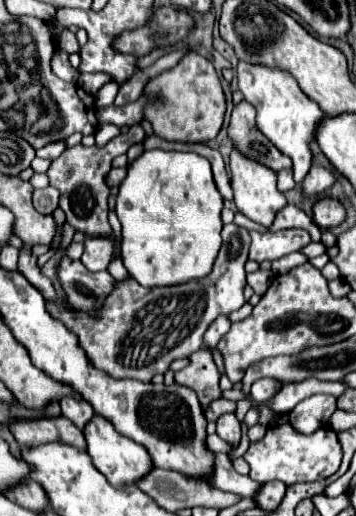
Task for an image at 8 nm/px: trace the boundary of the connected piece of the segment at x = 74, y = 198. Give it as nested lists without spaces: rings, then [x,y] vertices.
[[[140,124],[130,126],[126,134],[120,134],[112,138],[106,146],[84,146],[76,144],[72,148],[66,148],[56,160],[52,160],[48,168],[48,180],[50,186],[60,190],[60,208],[66,214],[66,220],[76,230],[82,230],[86,236],[110,236],[112,228],[108,224],[108,186],[106,186],[106,174],[110,172],[110,162],[114,156],[124,154],[132,144],[140,142],[144,138],[144,130]]]

